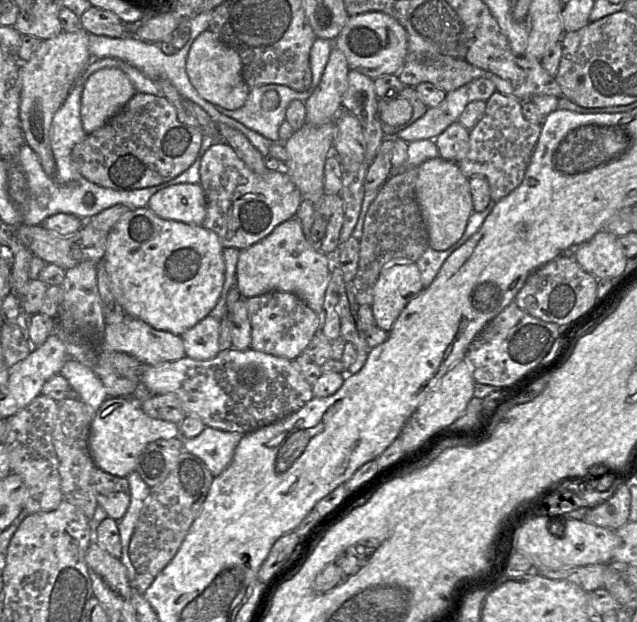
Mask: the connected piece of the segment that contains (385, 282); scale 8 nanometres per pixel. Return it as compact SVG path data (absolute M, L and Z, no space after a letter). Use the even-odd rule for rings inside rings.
M393 262L382 268L374 286L371 304L375 325L390 331L397 317L414 297L424 289L416 262Z

